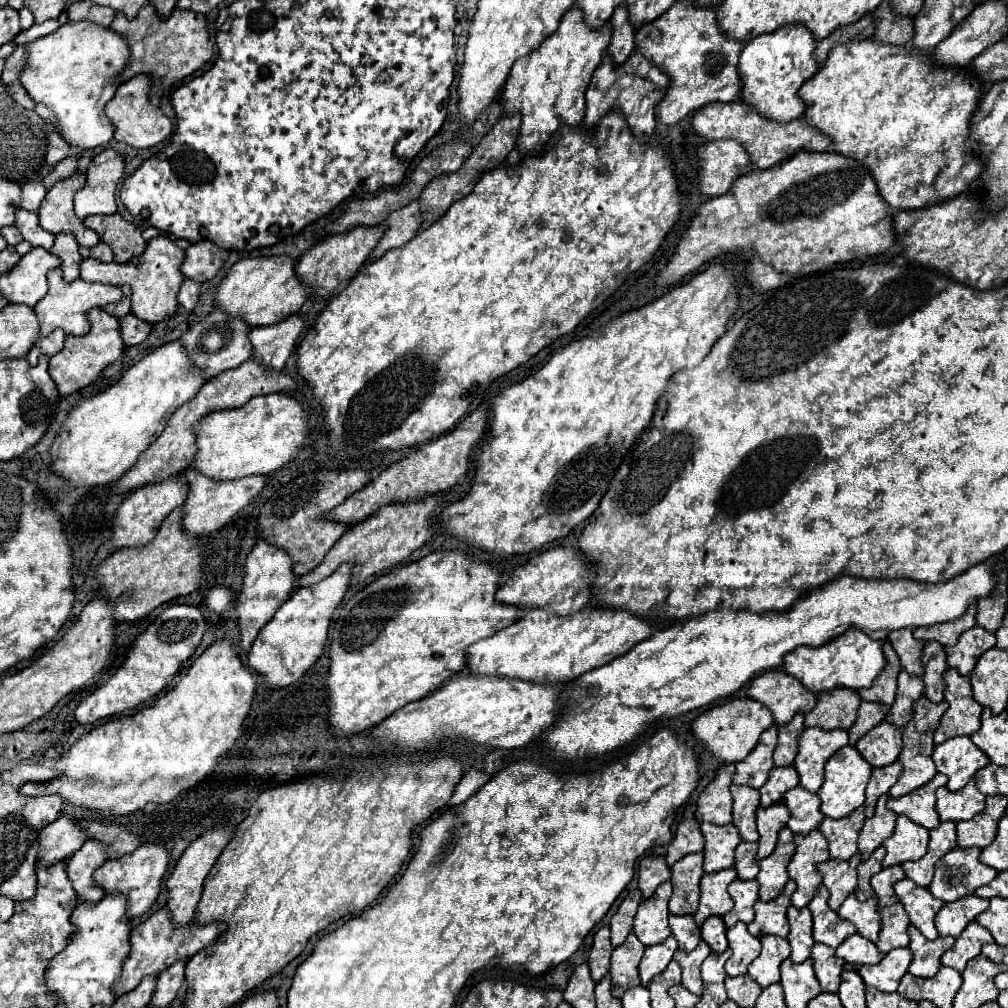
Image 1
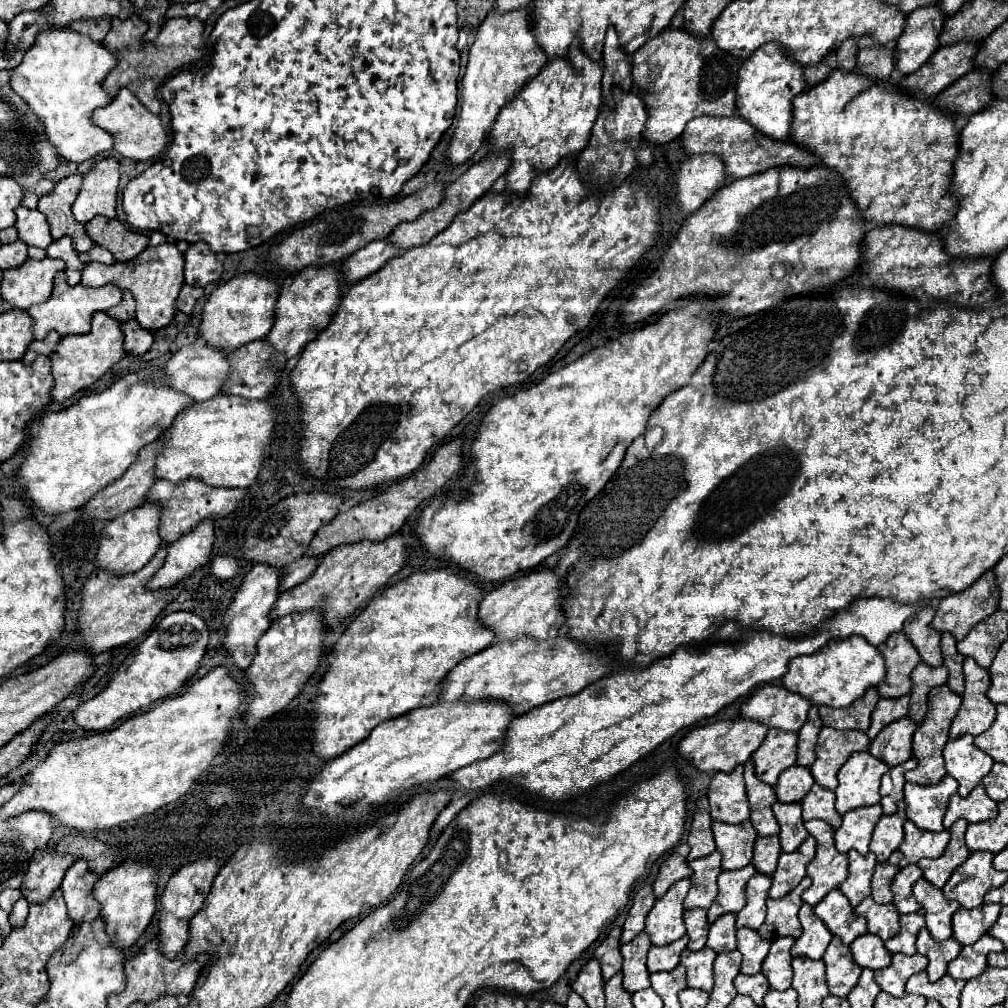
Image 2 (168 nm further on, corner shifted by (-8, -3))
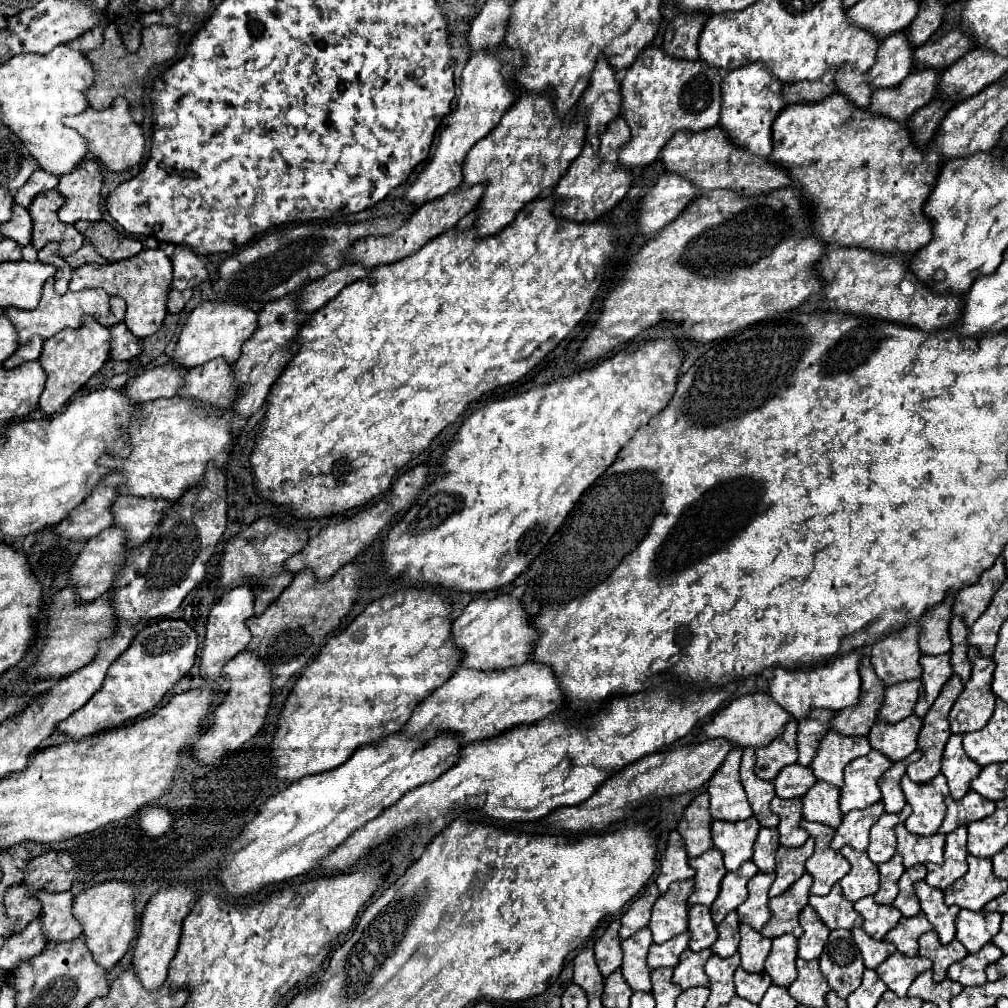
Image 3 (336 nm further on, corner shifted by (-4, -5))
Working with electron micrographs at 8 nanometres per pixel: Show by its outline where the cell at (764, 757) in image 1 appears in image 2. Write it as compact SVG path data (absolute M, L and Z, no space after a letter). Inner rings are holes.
M769 730L763 744L753 752L755 774L761 782L775 786L777 776L795 764L798 734L783 732L783 730Z

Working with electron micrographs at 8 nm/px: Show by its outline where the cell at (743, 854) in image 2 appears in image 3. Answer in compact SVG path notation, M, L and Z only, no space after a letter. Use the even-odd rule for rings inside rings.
M755 816L743 822L725 822L725 820L713 822L711 828L713 844L723 854L727 870L737 870L743 862L751 860L753 842L757 838L759 828L761 826L755 820Z

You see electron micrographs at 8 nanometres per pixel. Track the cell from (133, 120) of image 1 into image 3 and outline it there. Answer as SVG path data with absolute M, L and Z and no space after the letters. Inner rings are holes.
M117 96L113 100L113 104L109 108L105 108L105 110L87 108L83 114L65 118L63 124L67 124L67 126L75 128L77 132L81 132L89 142L91 156L95 156L111 172L123 172L127 168L137 166L143 160L145 134L143 134L143 128L137 122L133 122L131 106L123 96Z

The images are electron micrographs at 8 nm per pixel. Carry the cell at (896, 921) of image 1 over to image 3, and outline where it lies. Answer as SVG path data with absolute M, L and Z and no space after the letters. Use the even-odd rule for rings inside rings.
M919 912L917 916L911 918L901 918L899 924L885 936L887 942L893 942L897 946L899 952L903 952L905 956L915 956L917 954L917 938L921 934L925 934L927 930L931 930L931 922L925 918L923 912Z

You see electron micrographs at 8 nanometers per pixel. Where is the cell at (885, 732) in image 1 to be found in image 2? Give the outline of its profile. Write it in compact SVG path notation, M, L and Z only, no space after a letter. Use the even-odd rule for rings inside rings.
M901 718L885 726L883 732L879 732L877 738L871 742L869 752L889 766L899 766L907 762L913 756L911 740L915 728L917 724L911 718Z

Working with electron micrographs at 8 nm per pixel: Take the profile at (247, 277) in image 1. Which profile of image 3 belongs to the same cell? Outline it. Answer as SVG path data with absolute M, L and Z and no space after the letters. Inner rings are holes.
M225 300L203 302L191 312L191 316L183 326L175 354L173 354L173 362L177 362L183 368L201 366L203 362L209 362L219 356L223 356L229 364L237 362L237 358L241 356L241 344L249 340L257 328L259 328L257 312L243 304L233 304Z

